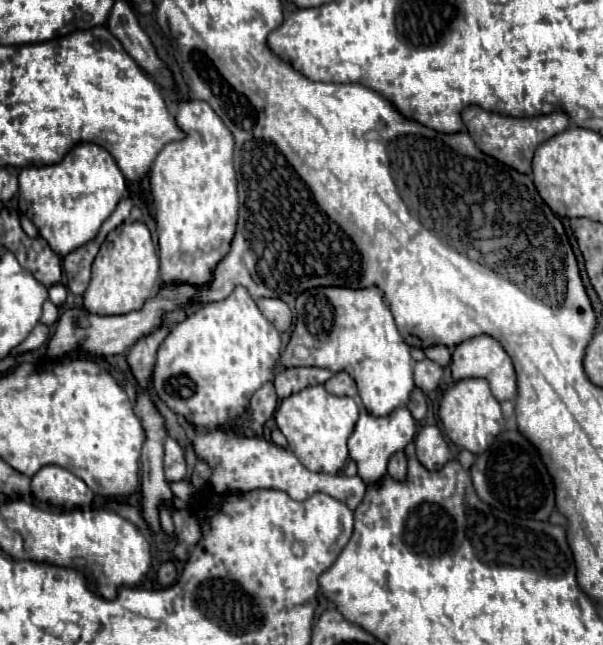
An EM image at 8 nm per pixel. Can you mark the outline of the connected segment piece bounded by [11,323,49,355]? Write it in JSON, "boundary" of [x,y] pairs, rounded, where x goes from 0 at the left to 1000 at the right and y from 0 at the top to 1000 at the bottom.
{"boundary":[[[61,501],[61,507],[48,516],[48,522],[28,541],[22,541],[18,550],[38,547],[38,544],[58,544],[58,541],[65,541],[78,529],[78,522],[81,522],[81,507],[71,504],[71,501]]]}

